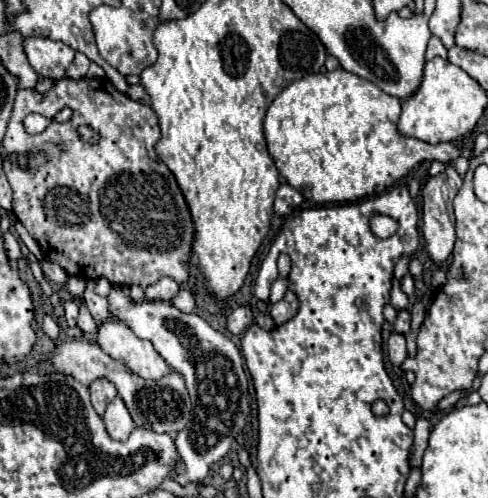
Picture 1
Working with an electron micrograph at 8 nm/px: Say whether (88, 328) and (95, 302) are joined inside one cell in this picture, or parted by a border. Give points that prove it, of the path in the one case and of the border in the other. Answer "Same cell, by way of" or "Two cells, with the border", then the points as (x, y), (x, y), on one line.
Two cells, with the border (83, 303), (87, 307), (88, 311), (90, 311), (90, 313), (92, 314), (94, 321), (96, 321), (97, 324), (99, 324)

